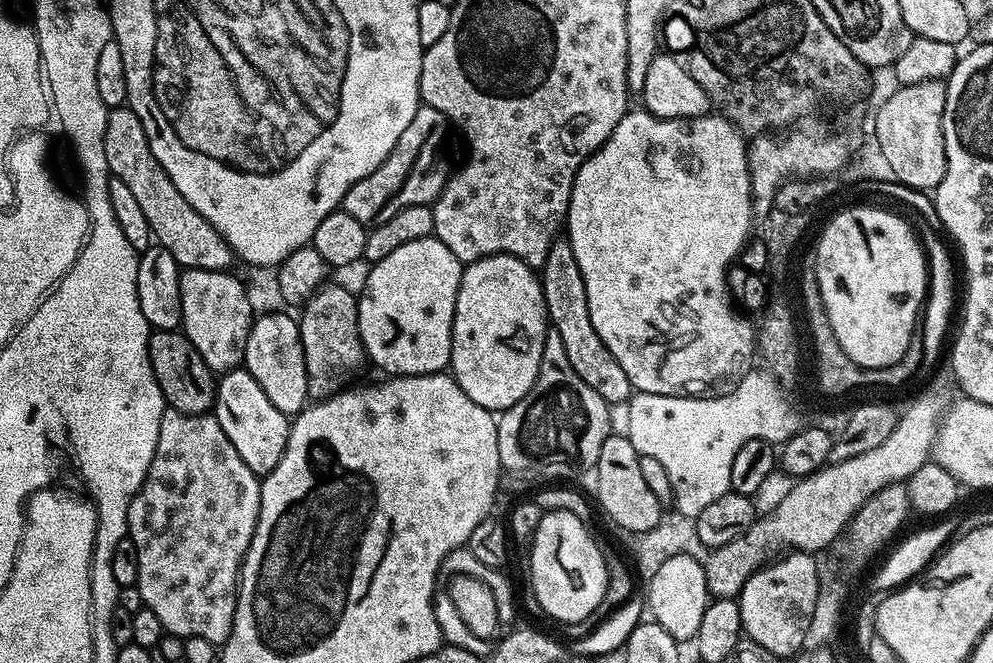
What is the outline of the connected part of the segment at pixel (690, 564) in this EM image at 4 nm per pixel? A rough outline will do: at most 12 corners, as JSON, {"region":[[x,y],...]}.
{"region":[[683,552],[647,577],[651,619],[695,641],[710,593],[703,563]]}

